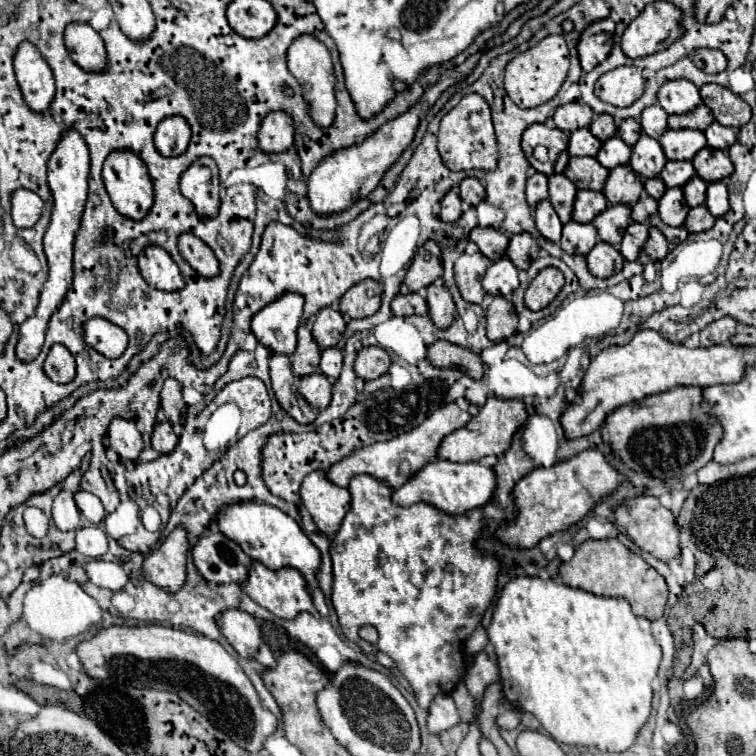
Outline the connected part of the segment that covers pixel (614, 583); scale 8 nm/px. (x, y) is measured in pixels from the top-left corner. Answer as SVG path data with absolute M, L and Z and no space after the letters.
M587 539L577 549L571 561L561 563L559 575L565 585L577 587L595 595L603 597L623 597L629 601L633 613L645 619L657 619L663 615L667 603L667 585L647 561L635 553L631 553L621 541L617 539Z

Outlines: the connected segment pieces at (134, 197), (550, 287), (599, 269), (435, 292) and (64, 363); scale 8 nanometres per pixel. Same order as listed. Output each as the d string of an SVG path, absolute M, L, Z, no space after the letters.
M119 149L109 153L109 157L103 163L103 183L115 209L131 219L143 219L147 215L147 209L151 209L153 205L153 185L147 173L147 165L137 153L129 149Z
M545 267L529 285L525 291L525 305L531 311L539 311L547 307L559 293L559 289L565 285L565 277L555 267Z
M599 241L587 255L587 265L589 265L591 275L599 279L607 279L613 273L619 273L623 263L625 263L625 257L613 245L605 241Z
M431 283L427 287L427 307L429 307L429 317L437 327L445 329L447 325L451 325L455 317L455 303L445 285Z
M53 345L45 359L45 373L55 383L67 383L75 377L75 359L63 345Z

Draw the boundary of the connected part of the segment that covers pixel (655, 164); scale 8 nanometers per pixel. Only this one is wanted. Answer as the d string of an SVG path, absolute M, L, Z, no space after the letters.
M645 133L639 137L639 141L633 145L629 165L641 179L651 179L657 177L667 163L667 157L659 145L657 139L647 137Z

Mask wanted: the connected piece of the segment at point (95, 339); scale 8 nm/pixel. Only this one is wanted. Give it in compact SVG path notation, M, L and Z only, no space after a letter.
M93 317L83 323L83 339L97 353L115 359L127 347L127 333L103 317Z

